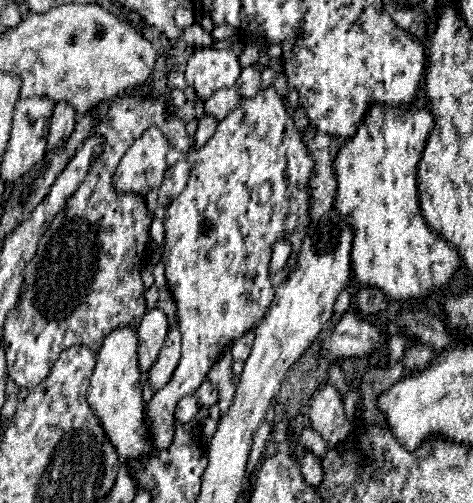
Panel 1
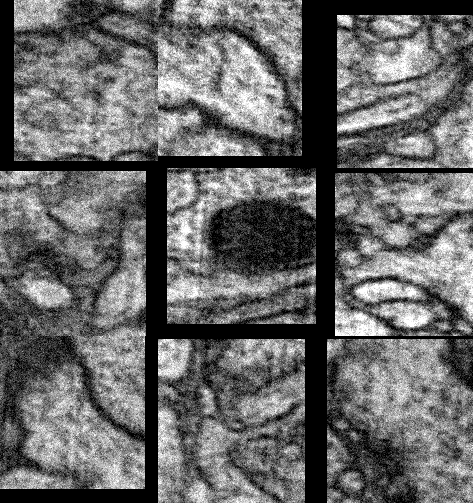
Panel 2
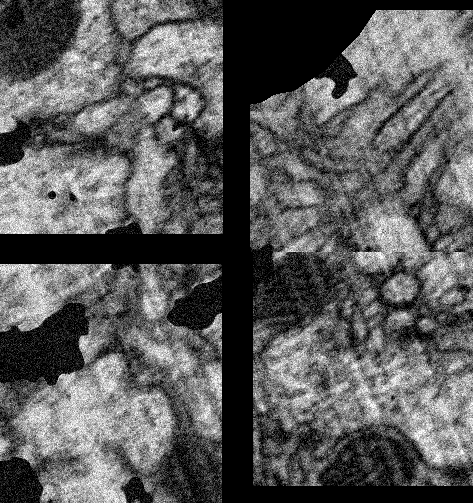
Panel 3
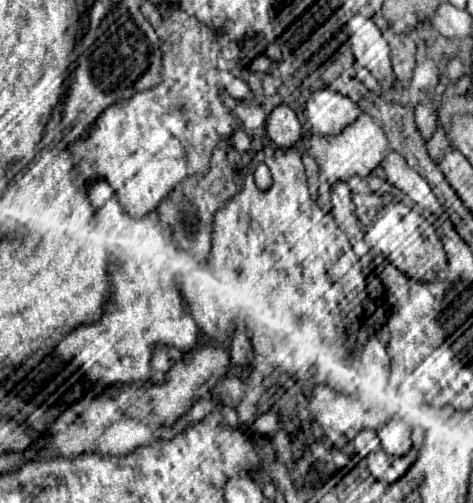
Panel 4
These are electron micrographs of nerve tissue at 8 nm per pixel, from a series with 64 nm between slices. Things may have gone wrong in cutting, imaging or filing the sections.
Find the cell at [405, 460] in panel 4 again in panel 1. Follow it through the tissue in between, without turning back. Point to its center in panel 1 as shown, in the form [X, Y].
[186, 408]

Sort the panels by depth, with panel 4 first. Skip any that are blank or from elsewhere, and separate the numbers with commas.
4, 3, 2, 1

